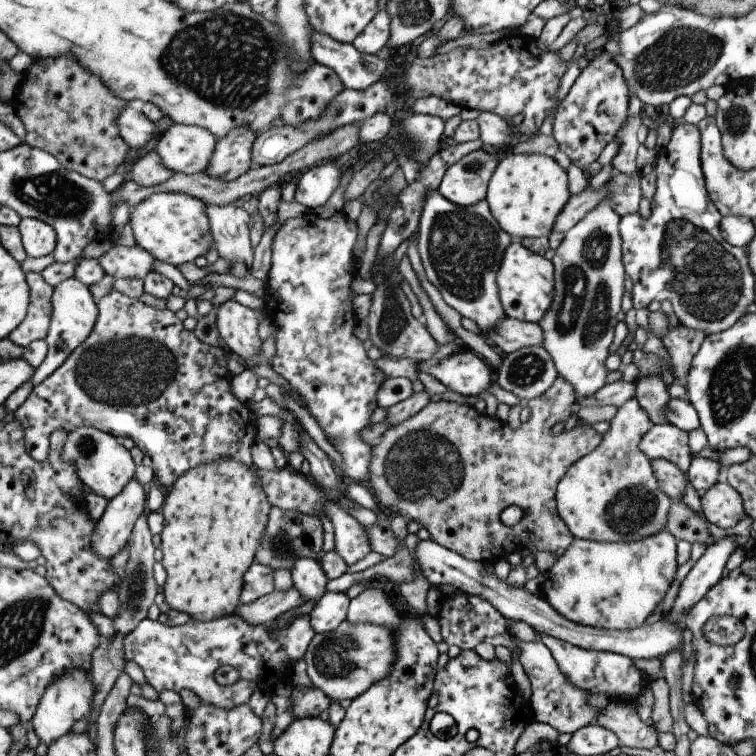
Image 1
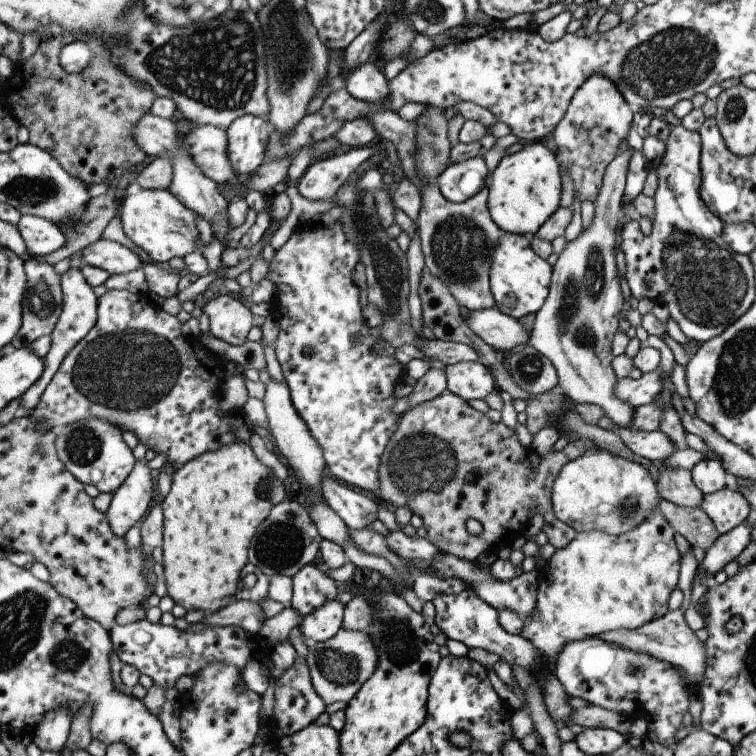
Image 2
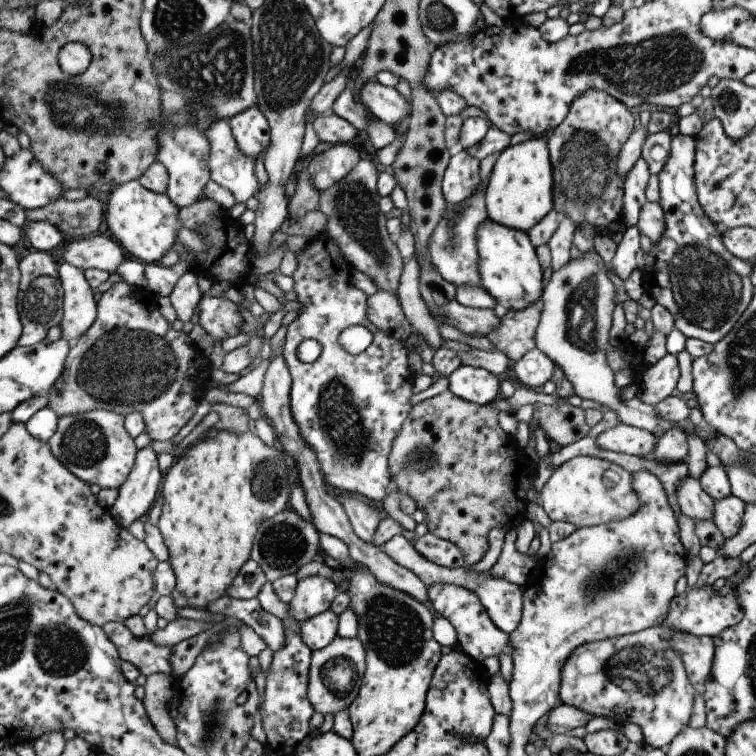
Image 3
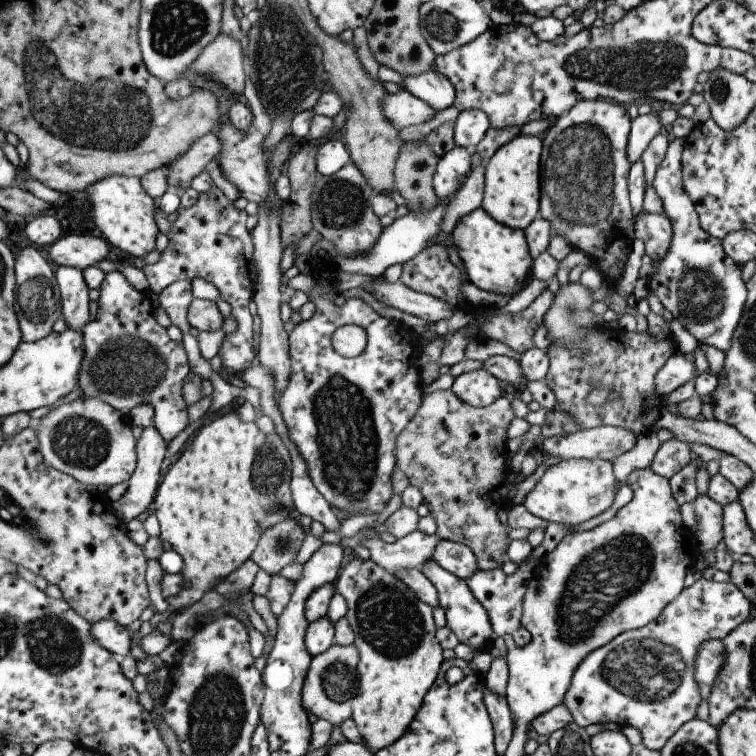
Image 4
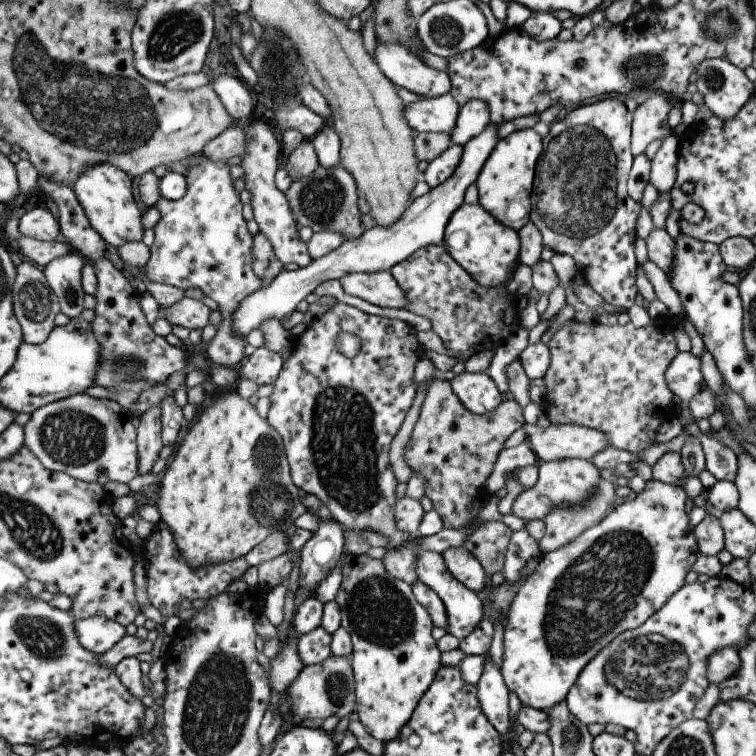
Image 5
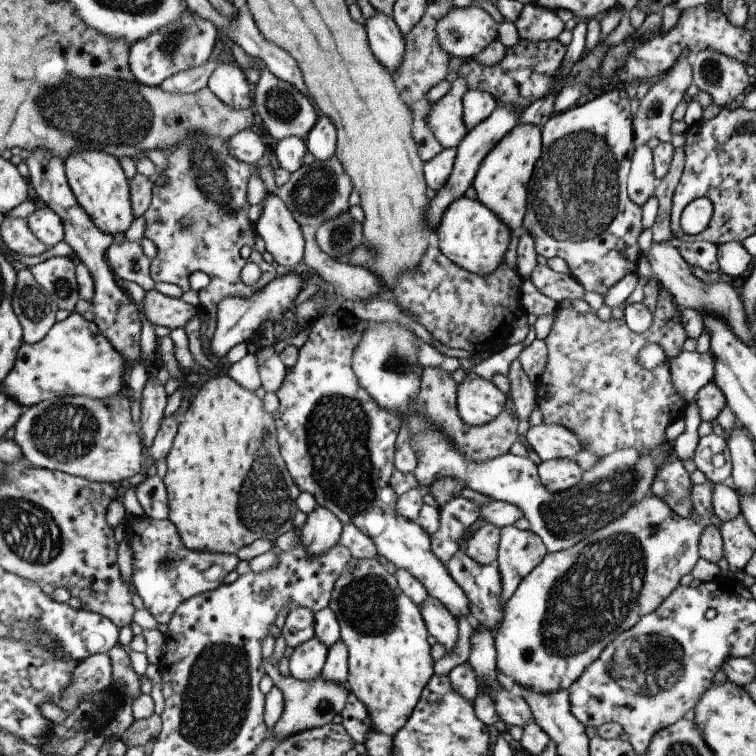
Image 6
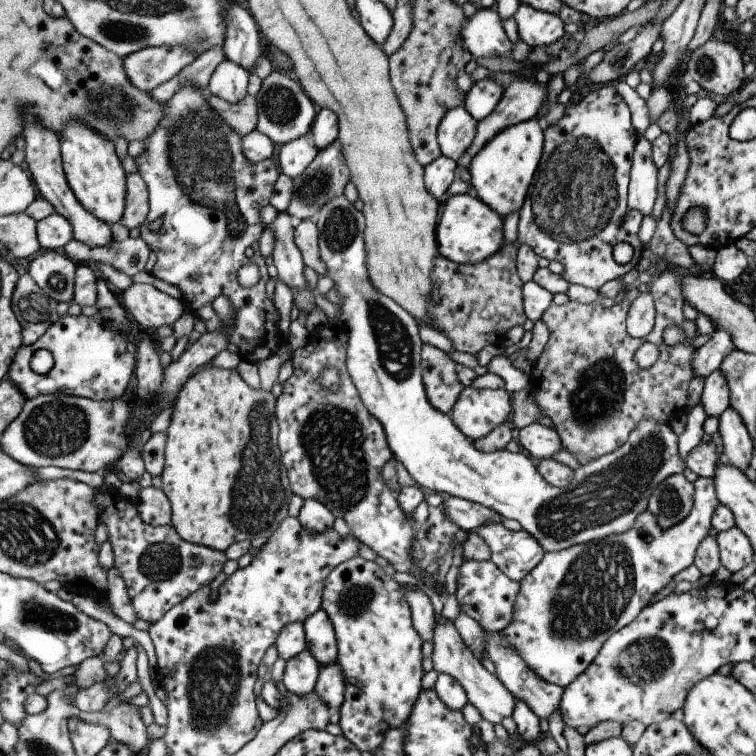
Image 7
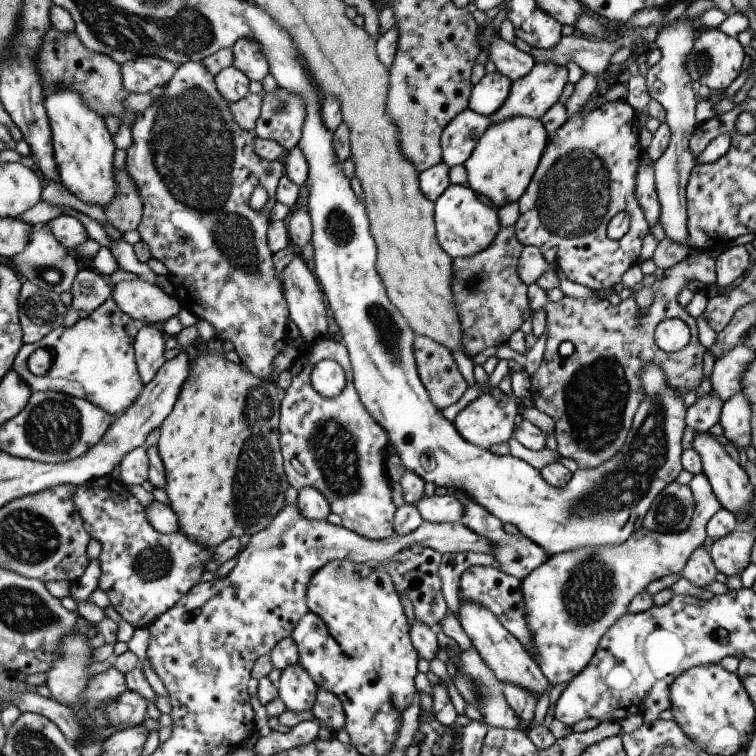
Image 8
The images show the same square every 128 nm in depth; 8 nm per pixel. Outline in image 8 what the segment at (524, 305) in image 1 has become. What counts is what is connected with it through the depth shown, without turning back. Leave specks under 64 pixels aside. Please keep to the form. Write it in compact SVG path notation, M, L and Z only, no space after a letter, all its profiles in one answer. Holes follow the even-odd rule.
M450 185L435 200L435 229L442 250L452 259L474 256L487 249L501 229L498 213L480 202L470 186Z

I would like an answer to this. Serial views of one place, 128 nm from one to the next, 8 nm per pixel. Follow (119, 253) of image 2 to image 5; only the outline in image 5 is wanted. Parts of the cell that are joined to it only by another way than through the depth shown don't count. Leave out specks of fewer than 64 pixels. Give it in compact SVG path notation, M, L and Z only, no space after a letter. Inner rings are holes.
M22 234L17 242L24 256L30 258L38 266L42 266L42 268L48 266L54 259L75 252L67 242L39 241L30 237L24 237Z

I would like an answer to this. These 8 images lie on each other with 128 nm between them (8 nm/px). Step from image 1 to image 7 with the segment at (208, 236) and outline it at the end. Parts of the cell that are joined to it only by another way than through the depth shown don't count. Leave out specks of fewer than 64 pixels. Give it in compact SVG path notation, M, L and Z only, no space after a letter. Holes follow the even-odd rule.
M77 121L67 125L59 141L66 178L80 204L107 225L120 223L125 211L128 173L116 155L114 144Z

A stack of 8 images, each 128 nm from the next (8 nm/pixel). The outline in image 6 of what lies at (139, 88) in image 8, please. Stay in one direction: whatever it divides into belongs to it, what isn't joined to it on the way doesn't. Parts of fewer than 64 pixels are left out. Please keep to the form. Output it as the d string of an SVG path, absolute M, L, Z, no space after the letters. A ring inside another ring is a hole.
M191 9L175 22L159 28L142 40L132 43L129 48L129 67L142 84L158 87L173 74L206 64L215 47L220 30L209 20L198 16Z

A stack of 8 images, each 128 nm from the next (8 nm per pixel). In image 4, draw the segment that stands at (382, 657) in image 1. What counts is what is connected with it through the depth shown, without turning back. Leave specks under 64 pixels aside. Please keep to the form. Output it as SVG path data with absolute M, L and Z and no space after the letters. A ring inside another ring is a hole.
M334 643L322 654L311 658L311 663L303 684L301 699L303 707L318 719L323 718L333 726L341 725L351 718L351 706L360 686L358 663L360 657L354 643L342 646Z

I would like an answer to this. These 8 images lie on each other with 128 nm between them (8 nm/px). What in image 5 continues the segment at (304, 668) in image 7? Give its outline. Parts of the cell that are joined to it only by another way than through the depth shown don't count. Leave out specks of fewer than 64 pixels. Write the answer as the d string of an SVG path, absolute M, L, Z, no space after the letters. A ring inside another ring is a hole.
M322 626L300 636L297 651L306 667L321 663L331 655L332 637Z

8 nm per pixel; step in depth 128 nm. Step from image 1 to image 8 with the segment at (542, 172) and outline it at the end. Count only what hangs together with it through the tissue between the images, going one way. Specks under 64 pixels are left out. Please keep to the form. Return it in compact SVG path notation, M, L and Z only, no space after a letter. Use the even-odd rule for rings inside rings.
M512 117L492 123L465 162L469 186L475 193L488 196L499 208L518 202L531 183L549 138L540 119Z

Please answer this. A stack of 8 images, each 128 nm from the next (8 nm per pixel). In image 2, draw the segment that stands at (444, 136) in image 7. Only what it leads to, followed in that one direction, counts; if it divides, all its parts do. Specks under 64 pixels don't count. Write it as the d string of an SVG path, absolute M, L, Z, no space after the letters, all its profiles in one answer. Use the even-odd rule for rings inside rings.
M369 61L346 73L343 86L354 98L369 103L385 103L389 93L384 71Z

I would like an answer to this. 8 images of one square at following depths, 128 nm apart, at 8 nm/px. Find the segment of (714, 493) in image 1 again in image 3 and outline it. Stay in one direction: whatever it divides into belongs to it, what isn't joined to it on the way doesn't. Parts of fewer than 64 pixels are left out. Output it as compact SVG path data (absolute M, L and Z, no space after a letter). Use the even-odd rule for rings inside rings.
M732 493L714 502L712 520L726 539L734 537L740 530L746 503Z

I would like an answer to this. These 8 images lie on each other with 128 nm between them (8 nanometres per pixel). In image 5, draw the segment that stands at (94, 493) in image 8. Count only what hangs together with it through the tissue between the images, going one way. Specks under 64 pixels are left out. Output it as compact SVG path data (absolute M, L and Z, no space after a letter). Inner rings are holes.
M160 520L153 533L144 539L143 548L140 550L145 558L145 570L147 571L147 591L149 600L153 606L168 618L179 610L178 604L184 598L191 601L197 598L213 599L220 593L224 593L226 588L234 580L242 580L243 574L250 568L248 561L242 557L233 561L221 562L215 565L205 565L199 569L193 569L181 556L173 532Z

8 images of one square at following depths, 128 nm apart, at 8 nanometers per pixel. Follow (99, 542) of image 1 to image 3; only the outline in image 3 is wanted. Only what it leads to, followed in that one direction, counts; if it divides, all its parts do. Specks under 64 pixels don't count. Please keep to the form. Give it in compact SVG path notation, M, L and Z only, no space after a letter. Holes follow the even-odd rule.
M150 444L137 450L132 470L119 486L118 496L109 508L112 518L125 529L140 520L160 494L163 474L157 457Z

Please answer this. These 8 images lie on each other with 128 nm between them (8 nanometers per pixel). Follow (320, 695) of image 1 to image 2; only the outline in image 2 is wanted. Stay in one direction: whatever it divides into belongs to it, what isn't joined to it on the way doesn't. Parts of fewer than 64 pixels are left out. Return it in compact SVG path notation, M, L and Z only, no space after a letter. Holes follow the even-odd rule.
M296 656L294 666L276 679L278 679L275 688L276 704L270 719L270 726L274 734L275 745L277 746L277 742L282 737L294 734L296 731L306 728L310 723L314 723L316 718L322 712L325 712L327 704L315 691L305 659Z

